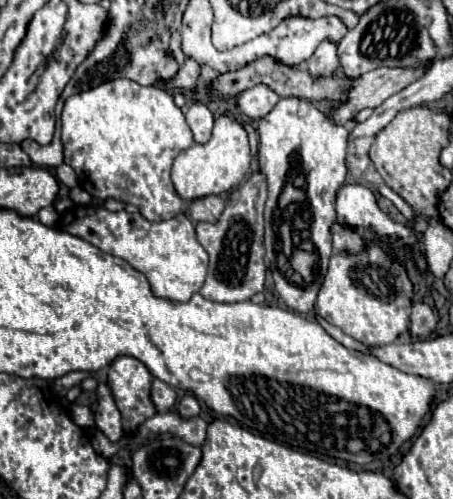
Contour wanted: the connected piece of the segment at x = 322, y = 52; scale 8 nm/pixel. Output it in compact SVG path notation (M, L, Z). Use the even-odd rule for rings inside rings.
M330 41L320 43L316 53L308 59L308 71L312 77L330 77L338 69L338 57L336 57L336 45Z

